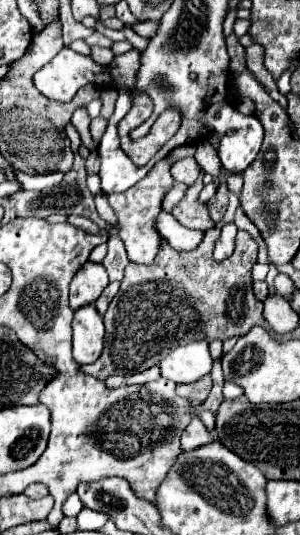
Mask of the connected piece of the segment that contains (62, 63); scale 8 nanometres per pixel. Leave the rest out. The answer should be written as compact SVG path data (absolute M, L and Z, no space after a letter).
M63 48L49 64L45 64L35 76L35 88L55 102L69 102L77 90L87 84L97 88L113 86L111 80L111 64L101 66L91 56L83 56L73 52L71 48Z

